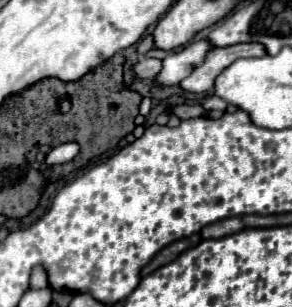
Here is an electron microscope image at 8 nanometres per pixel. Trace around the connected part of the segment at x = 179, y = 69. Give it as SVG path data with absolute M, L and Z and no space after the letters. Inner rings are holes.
M201 39L189 43L181 51L173 51L163 59L163 69L157 75L157 81L161 85L177 85L183 77L187 77L187 73L191 73L191 69L195 69L195 65L199 65L199 61L203 61L207 49L213 49L213 45L207 45L207 39Z

